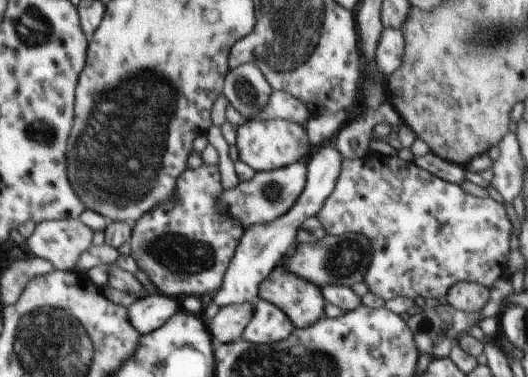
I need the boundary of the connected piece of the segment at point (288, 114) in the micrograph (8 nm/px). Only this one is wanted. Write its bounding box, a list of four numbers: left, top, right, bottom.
[258,90,311,127]

